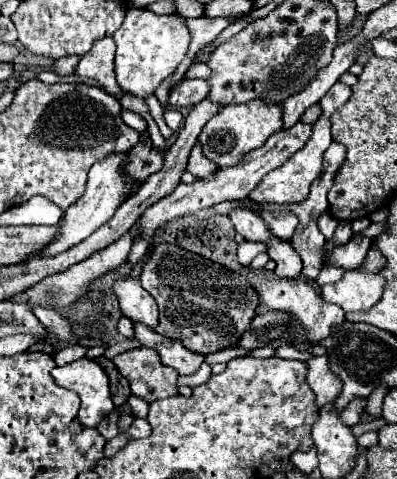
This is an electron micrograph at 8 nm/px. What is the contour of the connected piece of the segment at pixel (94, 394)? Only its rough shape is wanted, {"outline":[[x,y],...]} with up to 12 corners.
{"outline":[[96,360],[56,366],[58,386],[80,396],[78,420],[98,426],[114,410]]}

